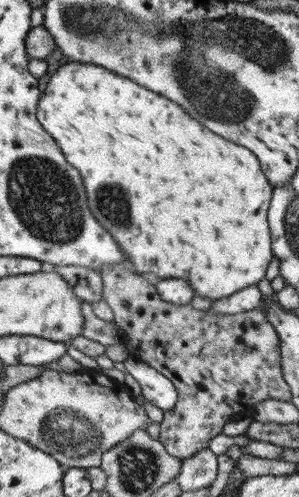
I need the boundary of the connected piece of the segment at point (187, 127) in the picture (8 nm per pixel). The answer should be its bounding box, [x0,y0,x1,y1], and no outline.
[36,61,274,301]

